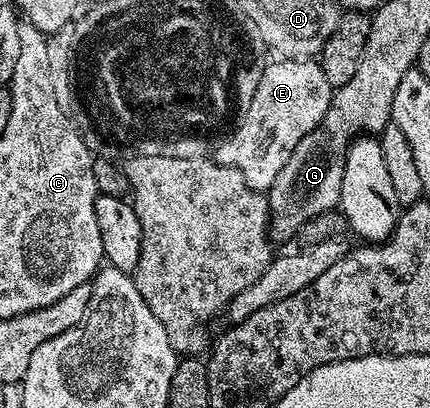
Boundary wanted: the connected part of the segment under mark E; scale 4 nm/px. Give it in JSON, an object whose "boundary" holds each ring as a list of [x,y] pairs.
{"boundary":[[[274,59],[270,66],[262,69],[260,79],[256,83],[256,95],[252,95],[245,102],[247,105],[241,110],[240,120],[233,126],[232,132],[223,137],[213,150],[213,160],[228,167],[236,167],[236,171],[244,175],[244,183],[248,183],[248,187],[268,191],[272,183],[276,183],[276,175],[280,175],[292,151],[296,151],[296,143],[300,143],[304,135],[308,135],[322,123],[330,106],[331,96],[332,88],[328,80],[324,79],[324,72],[317,60]]]}

